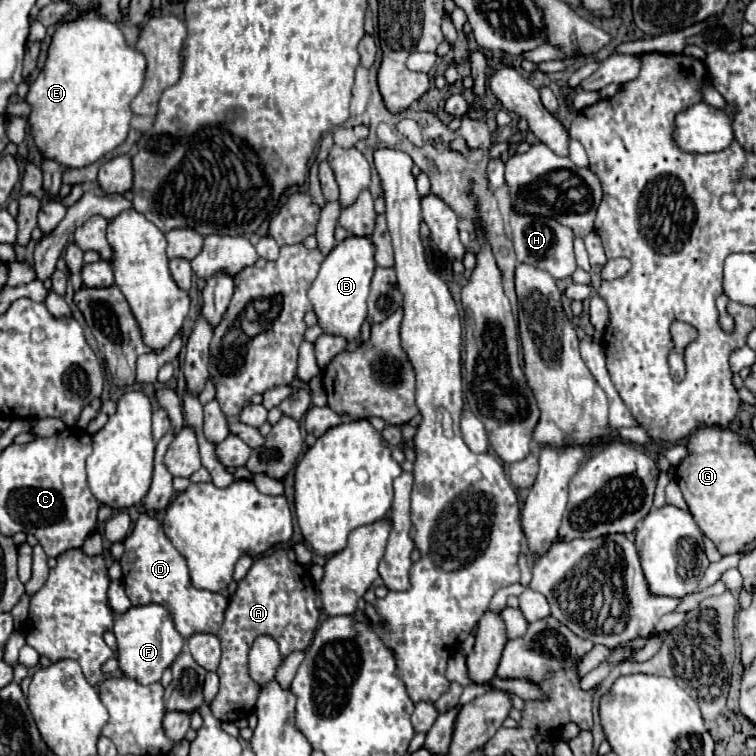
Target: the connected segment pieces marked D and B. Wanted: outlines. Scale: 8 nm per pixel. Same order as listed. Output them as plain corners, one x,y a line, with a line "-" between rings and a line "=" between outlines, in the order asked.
153,512
139,514
133,532
125,538
125,552
119,562
123,568
123,584
133,606
151,602
165,604
165,608
173,612
177,630
185,638
189,638
195,632
217,634
217,630
223,624
227,598
223,598
223,594
217,592
199,590
191,584
185,558
165,536
163,526
=
347,236
325,258
309,290
309,300
325,334
345,336
347,340
359,336
361,324
367,318
367,294
375,266
375,244
367,236

